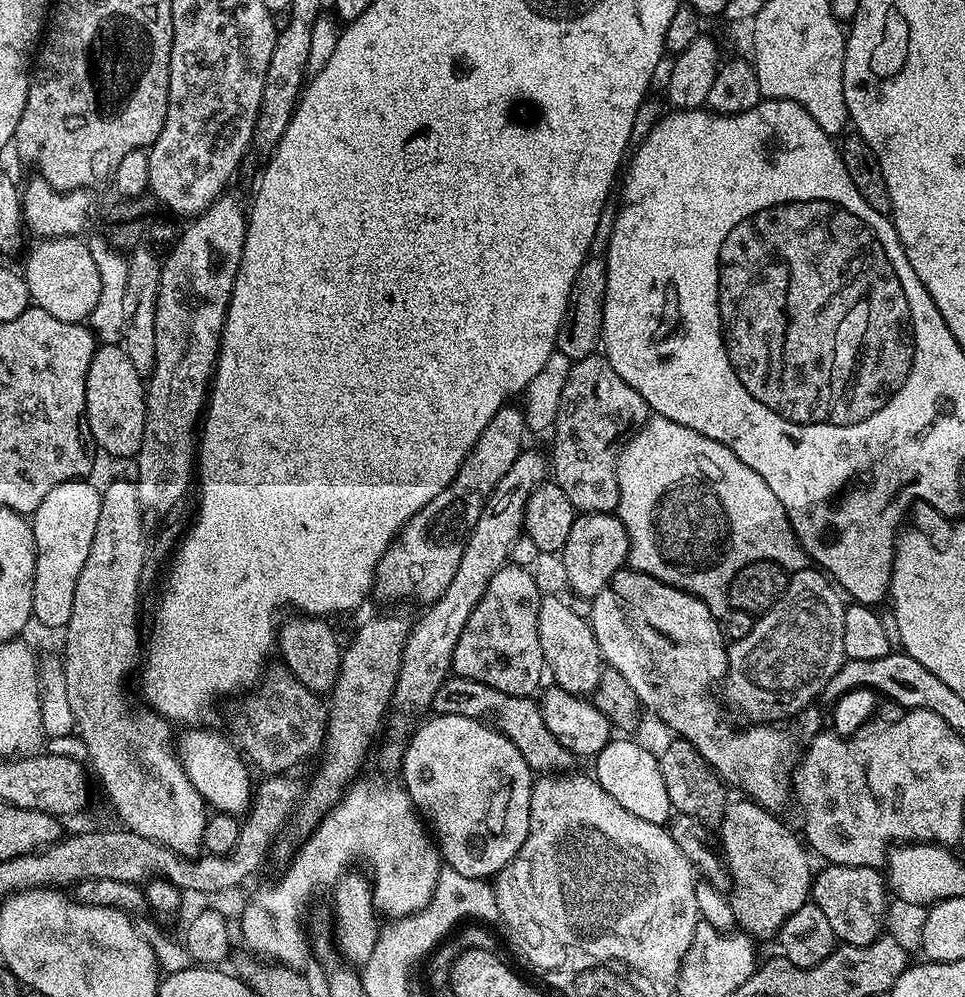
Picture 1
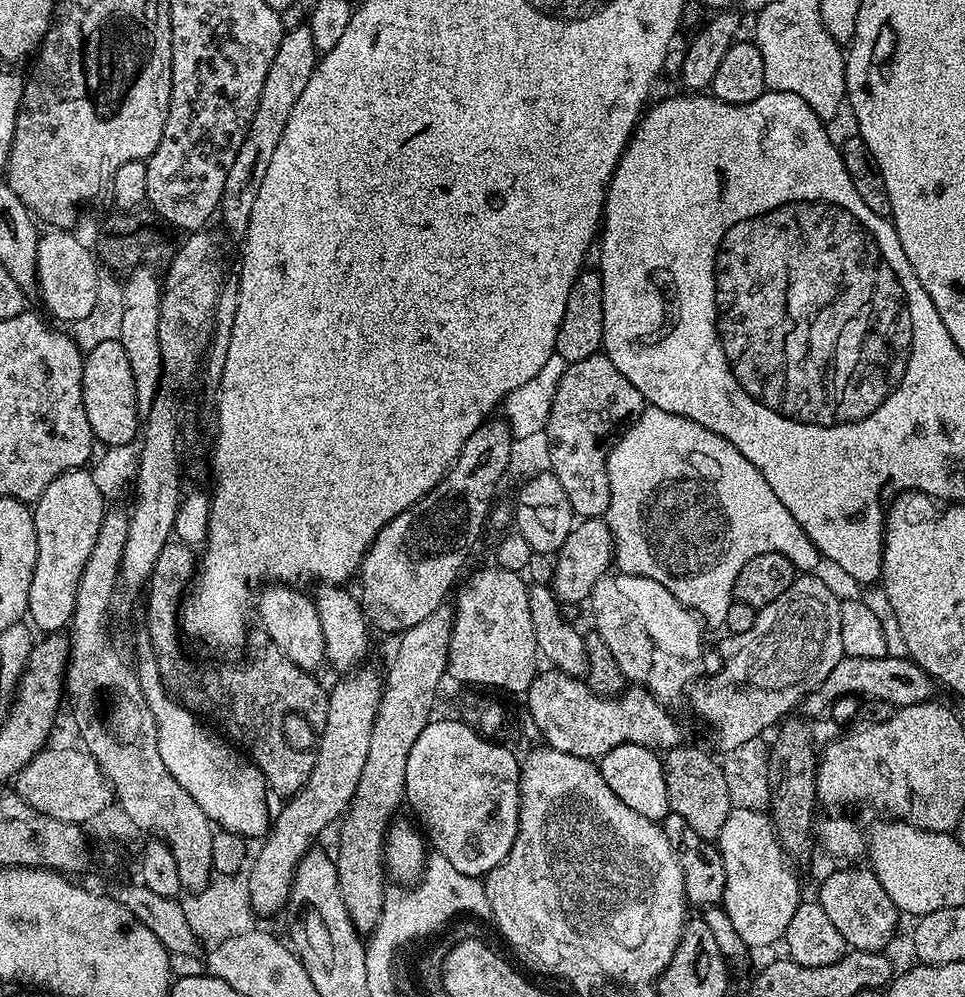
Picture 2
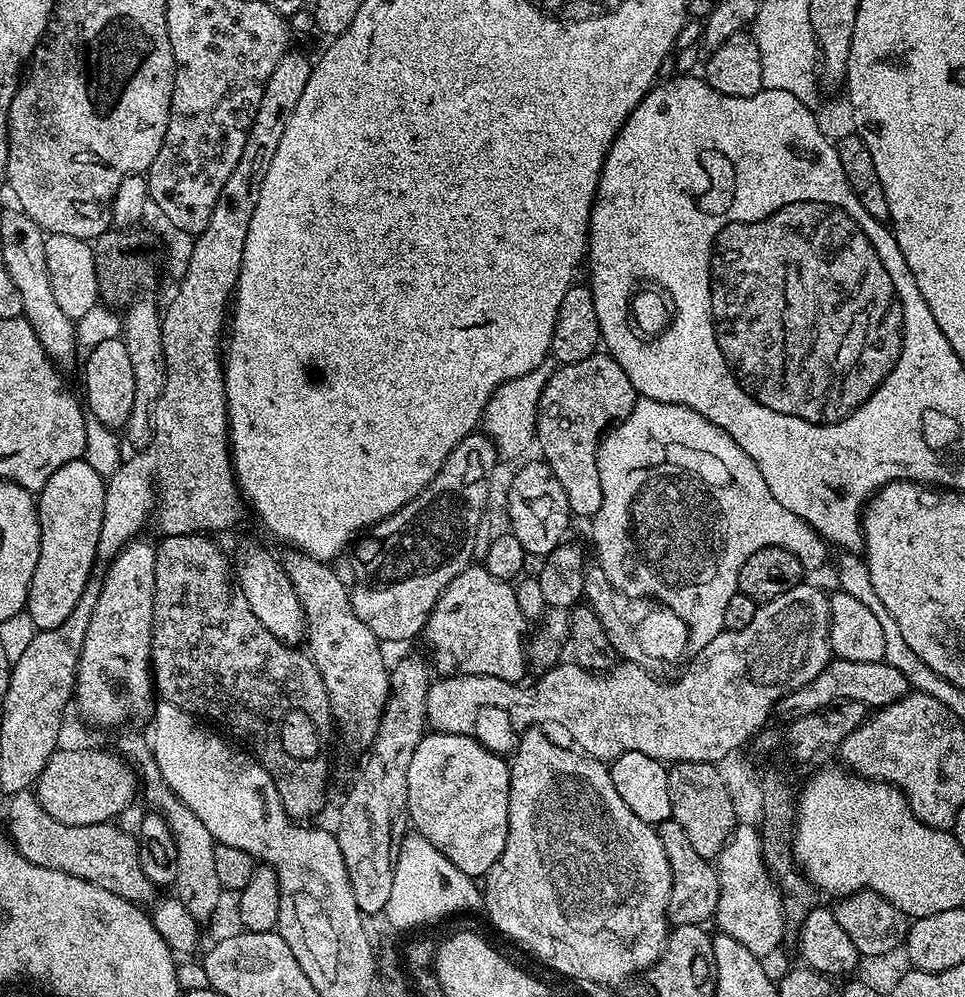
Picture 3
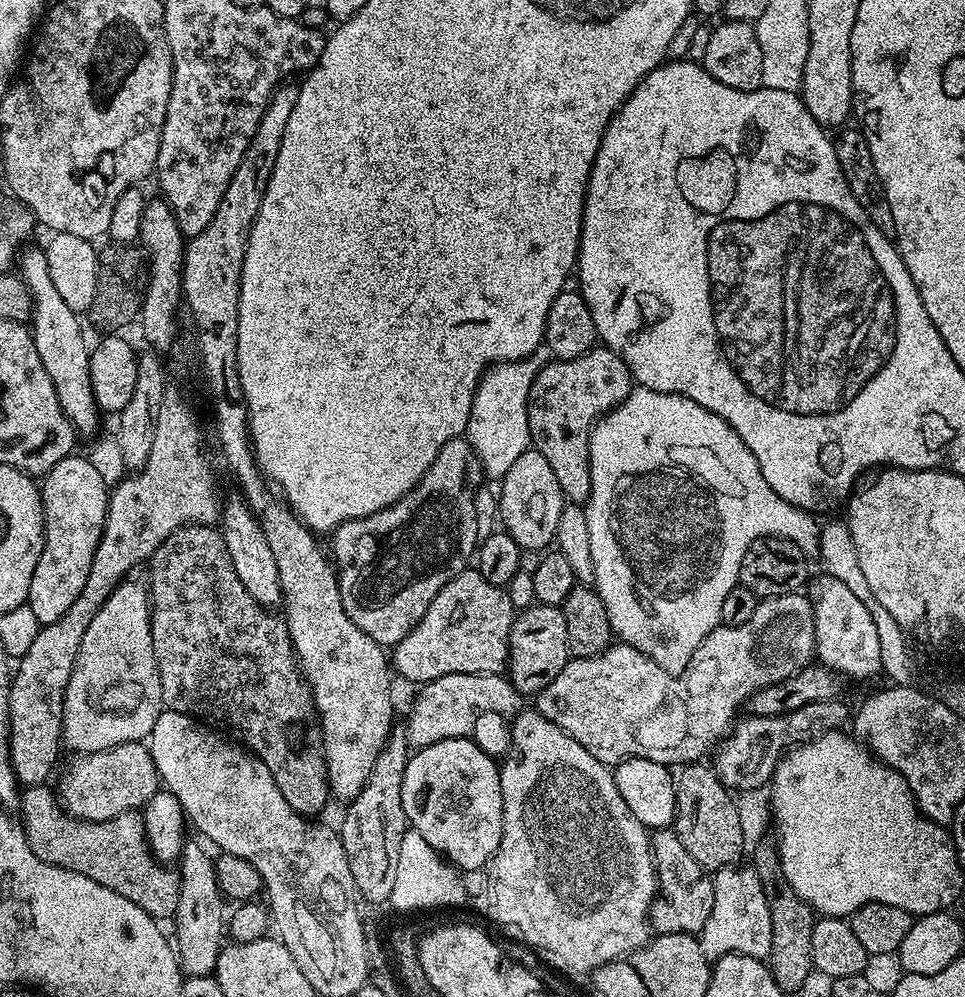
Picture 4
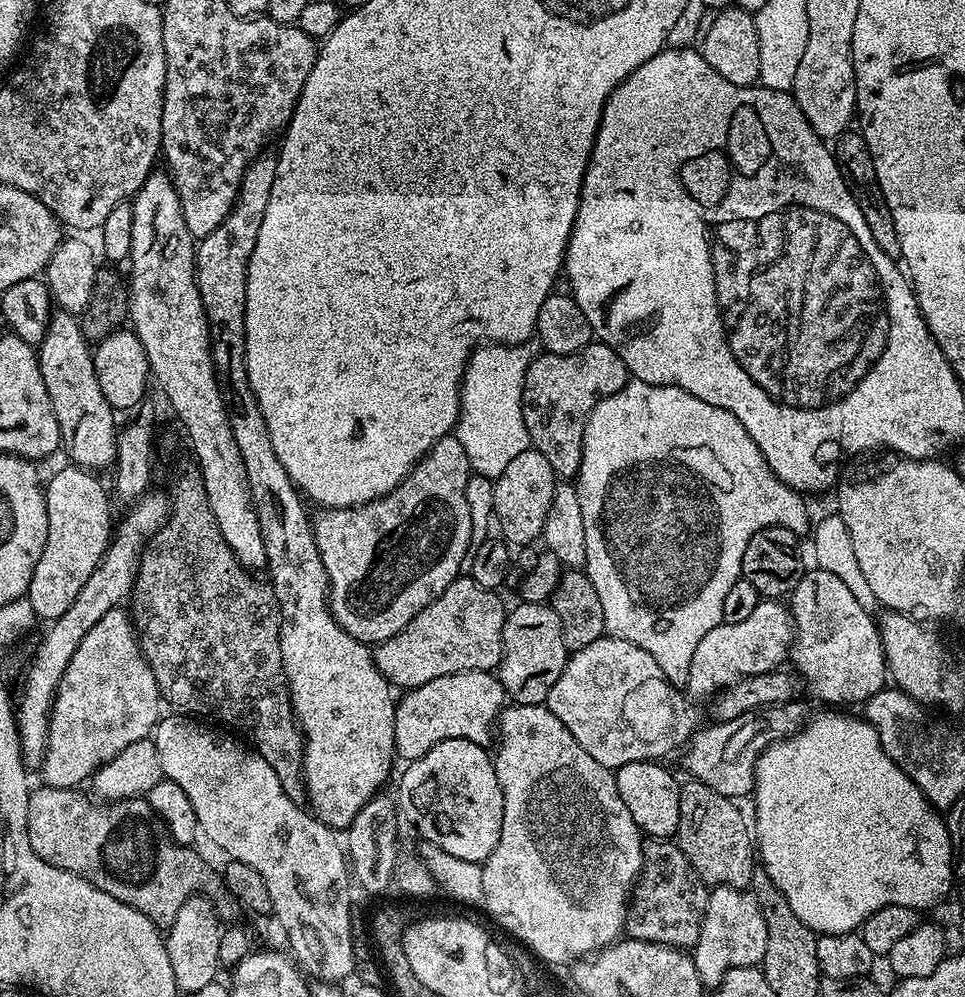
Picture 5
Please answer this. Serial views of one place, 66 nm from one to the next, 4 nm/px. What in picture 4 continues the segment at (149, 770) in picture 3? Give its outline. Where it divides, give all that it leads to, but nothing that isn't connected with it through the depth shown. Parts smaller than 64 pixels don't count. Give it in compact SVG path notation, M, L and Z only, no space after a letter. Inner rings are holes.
M189 839L185 843L178 861L180 893L174 917L174 947L180 971L185 977L213 975L220 949L226 940L226 900L216 884L216 865L213 857L208 857L207 850L203 848L205 845L199 839L196 840Z

